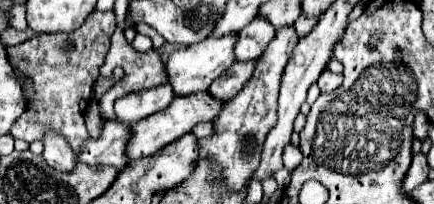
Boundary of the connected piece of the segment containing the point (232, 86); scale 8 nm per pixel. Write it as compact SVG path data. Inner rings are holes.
M235 62L233 66L229 66L229 70L225 70L225 74L221 74L221 78L211 82L207 92L221 102L231 100L243 88L245 80L249 80L253 70L255 70L255 62Z

